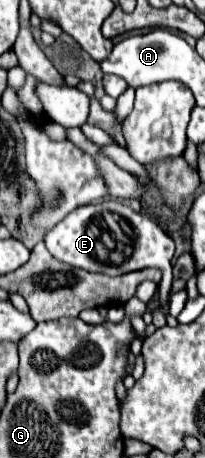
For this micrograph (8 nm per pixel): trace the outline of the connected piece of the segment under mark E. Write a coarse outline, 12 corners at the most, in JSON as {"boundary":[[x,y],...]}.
{"boundary":[[114,200],[44,236],[56,260],[120,276],[172,274],[172,238]]}

